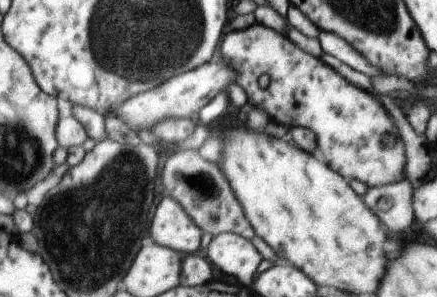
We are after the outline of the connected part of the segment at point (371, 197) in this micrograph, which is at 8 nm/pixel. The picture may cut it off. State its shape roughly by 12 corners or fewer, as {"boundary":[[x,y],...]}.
{"boundary":[[409,179],[369,188],[363,200],[391,232],[413,224]]}

